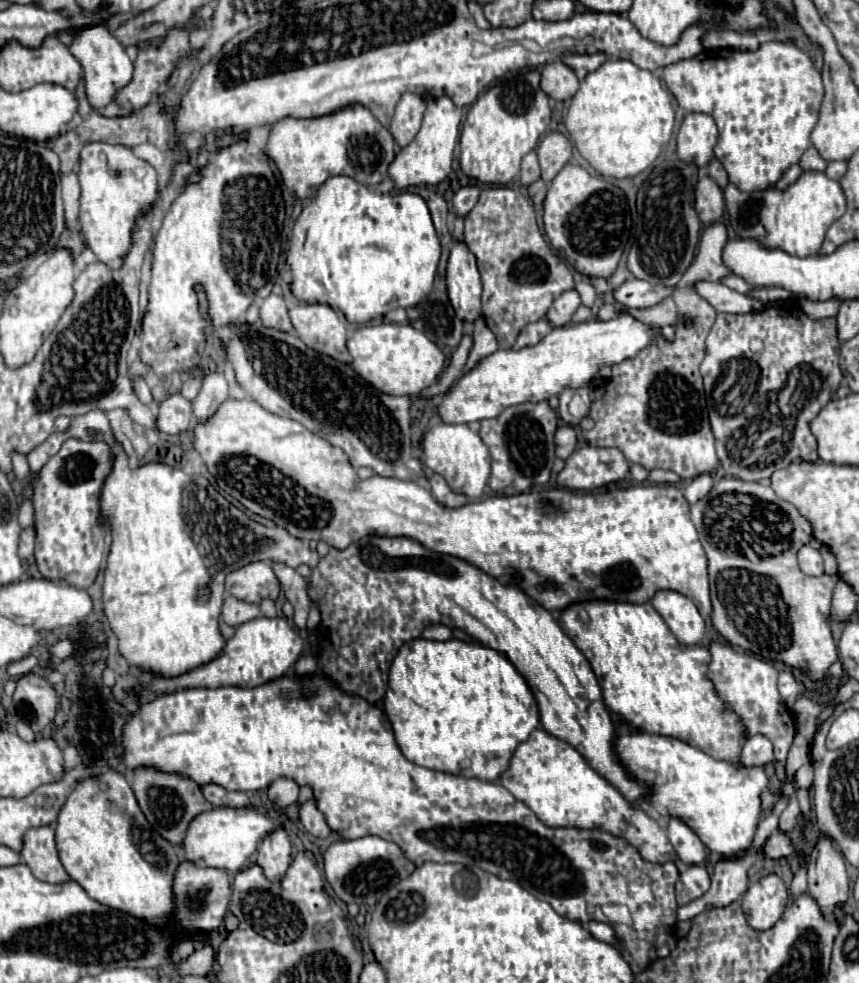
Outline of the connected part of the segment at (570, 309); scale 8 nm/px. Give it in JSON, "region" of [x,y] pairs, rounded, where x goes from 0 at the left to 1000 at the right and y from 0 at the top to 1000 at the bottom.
{"region":[[[669,294],[665,296],[658,296],[653,302],[648,302],[641,310],[641,314],[637,316],[637,325],[646,331],[646,333],[655,333],[655,331],[662,331],[665,329],[665,322],[667,318],[672,316],[672,312],[676,310],[676,304],[674,304],[674,298]]]}

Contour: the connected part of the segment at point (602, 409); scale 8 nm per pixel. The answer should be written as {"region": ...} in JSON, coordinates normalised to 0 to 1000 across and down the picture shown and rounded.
{"region":[[[830,227],[818,235],[814,255],[804,272],[797,276],[788,292],[774,302],[769,308],[756,314],[723,314],[758,335],[767,337],[774,331],[786,331],[786,345],[774,347],[772,343],[763,343],[751,355],[746,355],[737,365],[728,365],[718,371],[711,371],[711,386],[702,394],[702,402],[688,410],[688,426],[693,428],[690,436],[679,438],[679,445],[690,455],[718,455],[732,471],[749,473],[751,477],[774,477],[788,481],[793,487],[807,487],[811,483],[825,481],[835,475],[837,467],[832,463],[832,447],[825,434],[823,414],[821,414],[821,398],[814,381],[814,369],[821,361],[821,343],[832,329],[832,314],[809,296],[811,286],[837,286],[849,280],[849,274],[842,270],[842,251],[846,245],[846,231],[842,227]]]}

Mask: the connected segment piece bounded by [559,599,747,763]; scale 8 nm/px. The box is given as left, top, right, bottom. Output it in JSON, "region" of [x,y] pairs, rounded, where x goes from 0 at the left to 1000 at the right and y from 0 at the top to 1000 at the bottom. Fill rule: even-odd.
{"region":[[[697,609],[676,611],[653,622],[651,636],[660,648],[665,642],[665,652],[686,672],[702,701],[702,711],[709,723],[723,727],[749,746],[797,752],[797,756],[807,756],[832,772],[849,772],[851,776],[860,776],[860,764],[870,752],[867,742],[858,727],[835,709],[830,695],[821,687],[825,677],[825,662],[821,658],[793,656],[758,613],[737,615]]]}

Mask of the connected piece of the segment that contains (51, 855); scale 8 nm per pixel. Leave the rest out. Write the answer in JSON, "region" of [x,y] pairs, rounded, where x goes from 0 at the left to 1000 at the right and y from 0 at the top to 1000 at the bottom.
{"region":[[[57,839],[38,841],[29,845],[24,874],[48,896],[73,898],[80,894],[78,886],[69,878],[69,870],[64,862],[64,845]]]}

